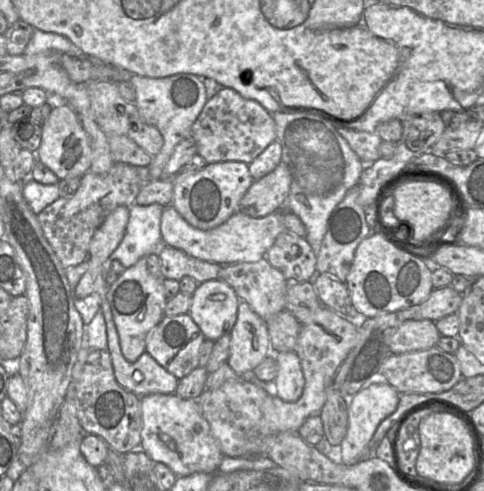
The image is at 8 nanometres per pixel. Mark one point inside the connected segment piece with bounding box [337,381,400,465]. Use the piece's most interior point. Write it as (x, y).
(367, 408)

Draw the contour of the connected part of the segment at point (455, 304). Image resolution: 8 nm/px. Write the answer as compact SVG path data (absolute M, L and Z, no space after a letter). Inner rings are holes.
M451 286L435 289L429 297L420 304L420 319L429 319L434 322L457 313L462 303L462 293Z

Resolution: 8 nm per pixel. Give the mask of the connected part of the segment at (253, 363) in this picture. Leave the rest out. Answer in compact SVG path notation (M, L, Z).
M245 301L239 302L237 320L230 336L230 354L227 363L238 374L252 372L271 353L266 322Z

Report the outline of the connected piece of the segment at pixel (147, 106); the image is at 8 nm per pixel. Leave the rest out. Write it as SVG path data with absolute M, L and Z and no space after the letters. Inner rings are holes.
M174 74L166 77L143 77L131 75L130 82L134 86L140 118L155 126L163 137L163 146L149 165L150 180L164 176L164 168L175 148L182 140L190 137L191 128L207 102L204 82L194 74Z

